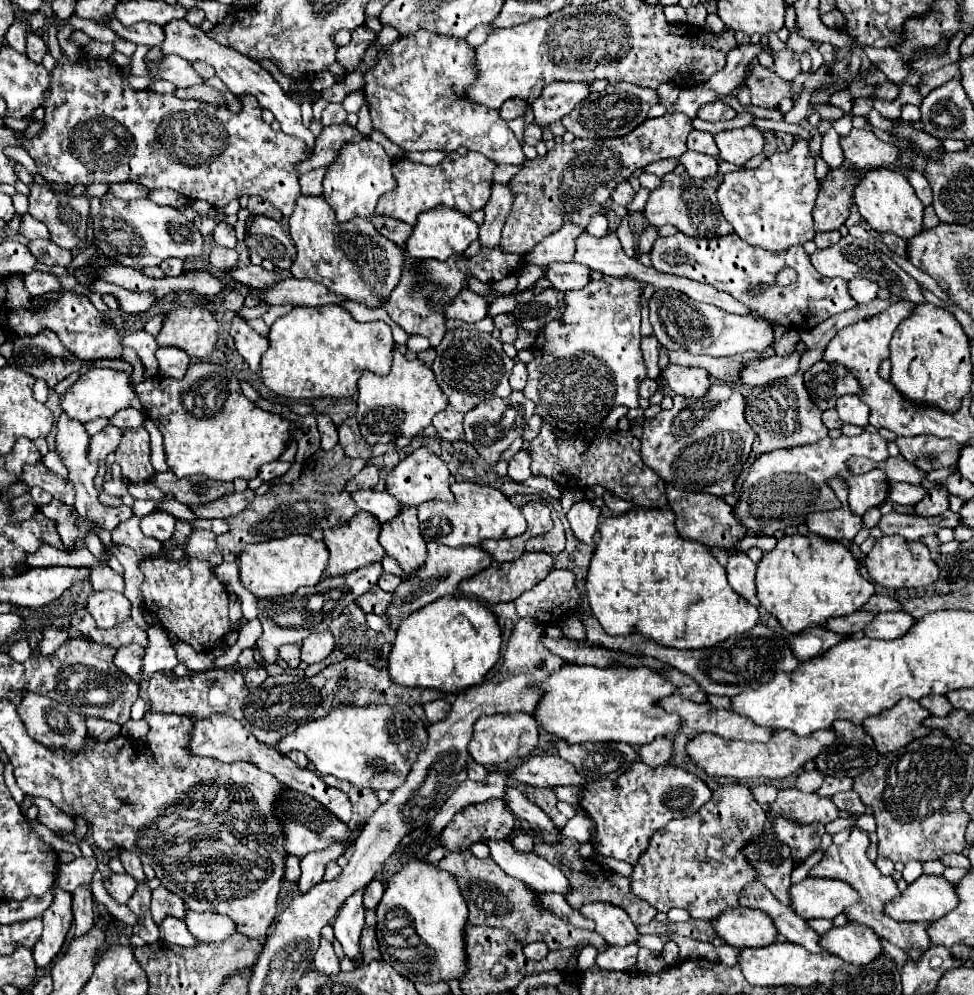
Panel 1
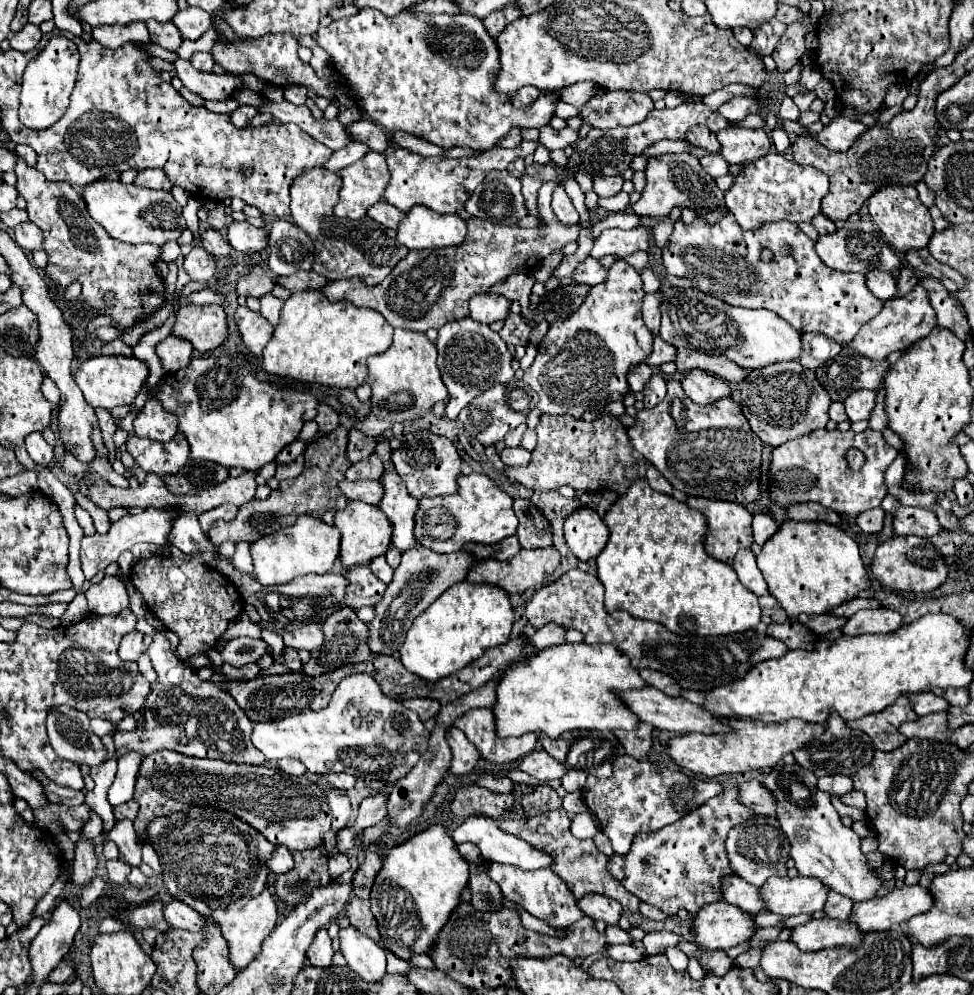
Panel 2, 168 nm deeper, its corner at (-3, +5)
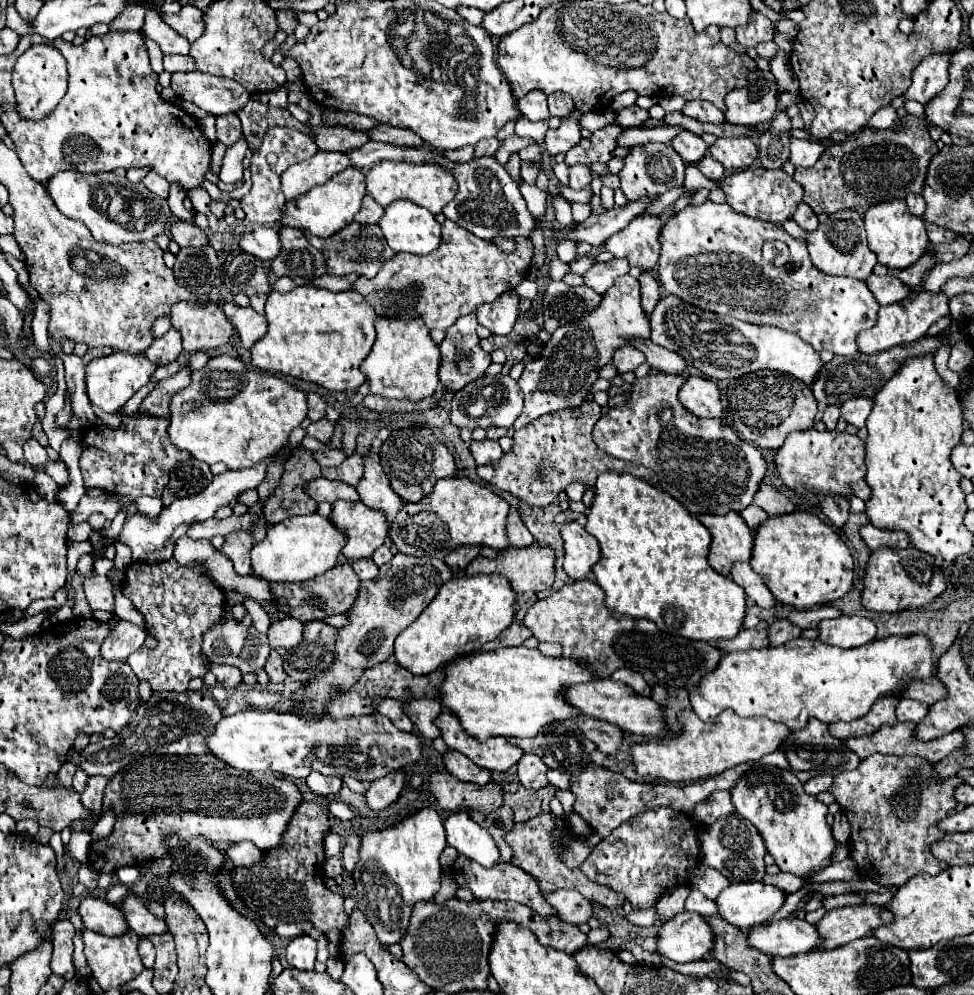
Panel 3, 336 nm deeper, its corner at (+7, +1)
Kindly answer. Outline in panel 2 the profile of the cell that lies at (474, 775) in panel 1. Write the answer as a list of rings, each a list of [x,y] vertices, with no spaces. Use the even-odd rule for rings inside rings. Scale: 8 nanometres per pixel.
[[[454,727],[448,731],[448,743],[450,743],[452,753],[454,753],[450,773],[454,773],[454,775],[470,773],[480,761],[478,749],[466,739],[466,735],[462,735],[462,731],[458,731]]]

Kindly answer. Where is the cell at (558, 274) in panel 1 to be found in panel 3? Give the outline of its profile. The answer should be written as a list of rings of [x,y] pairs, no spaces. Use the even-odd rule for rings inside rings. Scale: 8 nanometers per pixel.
[[[612,259],[608,263],[596,263],[584,275],[584,279],[586,279],[588,287],[592,287],[594,291],[604,295],[604,291],[608,291],[608,287],[612,287],[614,279],[620,277],[620,275],[626,275],[628,269],[630,269],[628,259]]]

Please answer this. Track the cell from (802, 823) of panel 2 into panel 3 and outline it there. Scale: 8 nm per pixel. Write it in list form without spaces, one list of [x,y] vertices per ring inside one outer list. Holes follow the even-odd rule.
[[[754,765],[742,773],[742,777],[730,789],[730,795],[734,809],[760,831],[768,853],[782,871],[802,877],[830,865],[836,841],[830,833],[830,825],[826,823],[828,807],[816,797],[808,795],[792,771]]]

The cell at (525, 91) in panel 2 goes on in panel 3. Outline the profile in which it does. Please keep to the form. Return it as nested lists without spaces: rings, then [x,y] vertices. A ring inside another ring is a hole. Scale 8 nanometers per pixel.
[[[532,91],[528,95],[524,95],[518,101],[518,109],[522,111],[522,115],[530,121],[540,121],[540,119],[550,119],[548,113],[548,105],[546,105],[546,95],[540,91]]]

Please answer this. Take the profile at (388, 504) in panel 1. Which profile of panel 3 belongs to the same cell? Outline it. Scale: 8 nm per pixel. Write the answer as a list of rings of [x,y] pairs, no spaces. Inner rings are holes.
[[[318,477],[318,479],[312,479],[310,483],[304,485],[306,493],[316,501],[328,501],[328,503],[334,503],[338,499],[344,499],[344,501],[358,501],[358,495],[356,495],[356,489],[354,487],[348,487],[346,483],[340,483],[340,481],[330,481],[330,479],[324,479],[324,477]]]

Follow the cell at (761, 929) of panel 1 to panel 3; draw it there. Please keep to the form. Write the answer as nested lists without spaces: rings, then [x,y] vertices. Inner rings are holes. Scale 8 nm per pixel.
[[[678,913],[658,929],[658,955],[676,963],[702,959],[712,949],[714,933],[700,913]]]

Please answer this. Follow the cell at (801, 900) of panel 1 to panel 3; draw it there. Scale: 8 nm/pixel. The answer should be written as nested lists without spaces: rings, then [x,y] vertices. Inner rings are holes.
[[[736,883],[726,887],[718,897],[718,915],[740,931],[766,923],[784,905],[786,893],[764,883]]]

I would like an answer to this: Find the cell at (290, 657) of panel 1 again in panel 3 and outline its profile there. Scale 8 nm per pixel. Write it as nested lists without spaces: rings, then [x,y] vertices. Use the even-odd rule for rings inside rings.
[[[272,651],[272,653],[270,653],[264,669],[266,669],[270,681],[274,681],[274,683],[282,683],[282,681],[286,679],[286,673],[284,673],[284,669],[282,669],[282,657],[280,657],[278,651]]]

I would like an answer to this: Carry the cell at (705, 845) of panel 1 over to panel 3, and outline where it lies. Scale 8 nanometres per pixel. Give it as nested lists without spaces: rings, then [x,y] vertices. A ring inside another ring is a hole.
[[[656,807],[624,821],[604,837],[584,861],[582,871],[596,883],[622,893],[634,909],[648,909],[670,887],[688,885],[688,869],[698,865],[698,825],[686,813]]]

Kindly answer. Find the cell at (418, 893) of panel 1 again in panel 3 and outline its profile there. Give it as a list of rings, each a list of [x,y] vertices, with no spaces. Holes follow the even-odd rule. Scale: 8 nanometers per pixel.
[[[424,807],[416,811],[414,815],[408,815],[400,823],[380,829],[380,831],[368,831],[360,839],[360,855],[358,863],[352,871],[354,885],[356,885],[356,905],[366,915],[366,919],[376,929],[376,935],[382,945],[398,943],[406,935],[406,927],[410,923],[412,905],[418,901],[432,901],[434,893],[440,889],[440,863],[438,857],[446,847],[446,833],[440,815],[432,807]]]

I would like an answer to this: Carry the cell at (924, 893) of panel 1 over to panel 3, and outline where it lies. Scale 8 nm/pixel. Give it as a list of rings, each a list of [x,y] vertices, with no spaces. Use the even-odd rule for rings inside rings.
[[[850,905],[828,911],[818,923],[822,945],[814,949],[836,949],[854,939],[866,937],[872,929],[892,921],[892,915],[878,905]]]

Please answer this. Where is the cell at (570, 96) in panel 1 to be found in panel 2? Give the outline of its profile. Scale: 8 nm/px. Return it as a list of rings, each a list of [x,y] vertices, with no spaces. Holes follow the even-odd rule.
[[[362,9],[358,15],[352,15],[352,17],[344,17],[344,19],[338,19],[338,21],[332,21],[328,27],[320,27],[318,29],[318,45],[330,53],[332,57],[332,63],[336,67],[336,71],[340,75],[344,75],[348,81],[350,81],[350,87],[360,95],[362,99],[362,107],[364,111],[368,113],[368,117],[378,123],[380,127],[384,127],[386,131],[394,133],[394,131],[406,131],[410,135],[416,135],[416,137],[422,137],[442,149],[450,149],[450,147],[472,147],[472,149],[478,149],[478,151],[486,151],[486,149],[492,149],[512,127],[544,127],[550,123],[550,119],[554,117],[554,107],[560,99],[560,91],[546,91],[546,93],[540,93],[540,97],[530,105],[530,107],[524,107],[524,109],[516,109],[512,107],[510,103],[510,95],[502,95],[502,93],[496,93],[494,91],[494,81],[496,81],[496,75],[498,75],[498,69],[500,69],[500,61],[498,61],[498,47],[496,47],[496,41],[486,33],[486,27],[482,25],[480,19],[472,17],[472,15],[426,15],[426,13],[408,13],[408,11],[402,11],[398,13],[396,17],[386,17],[382,15],[380,11],[374,11],[374,9]]]

